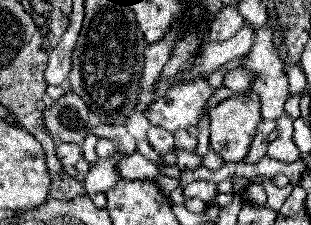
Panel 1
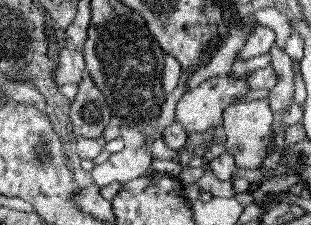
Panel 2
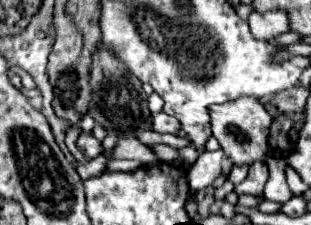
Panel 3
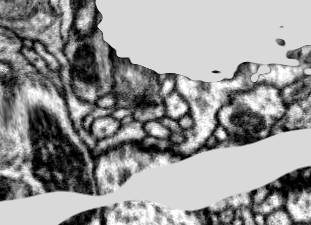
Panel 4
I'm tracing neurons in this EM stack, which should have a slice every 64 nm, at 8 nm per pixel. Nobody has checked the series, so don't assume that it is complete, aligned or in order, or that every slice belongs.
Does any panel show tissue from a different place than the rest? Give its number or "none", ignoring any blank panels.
none

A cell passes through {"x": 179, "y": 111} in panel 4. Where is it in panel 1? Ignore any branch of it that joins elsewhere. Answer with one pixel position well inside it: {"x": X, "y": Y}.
{"x": 162, "y": 141}

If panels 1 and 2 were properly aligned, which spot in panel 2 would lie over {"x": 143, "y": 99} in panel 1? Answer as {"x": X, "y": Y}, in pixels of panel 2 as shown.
{"x": 163, "y": 99}

